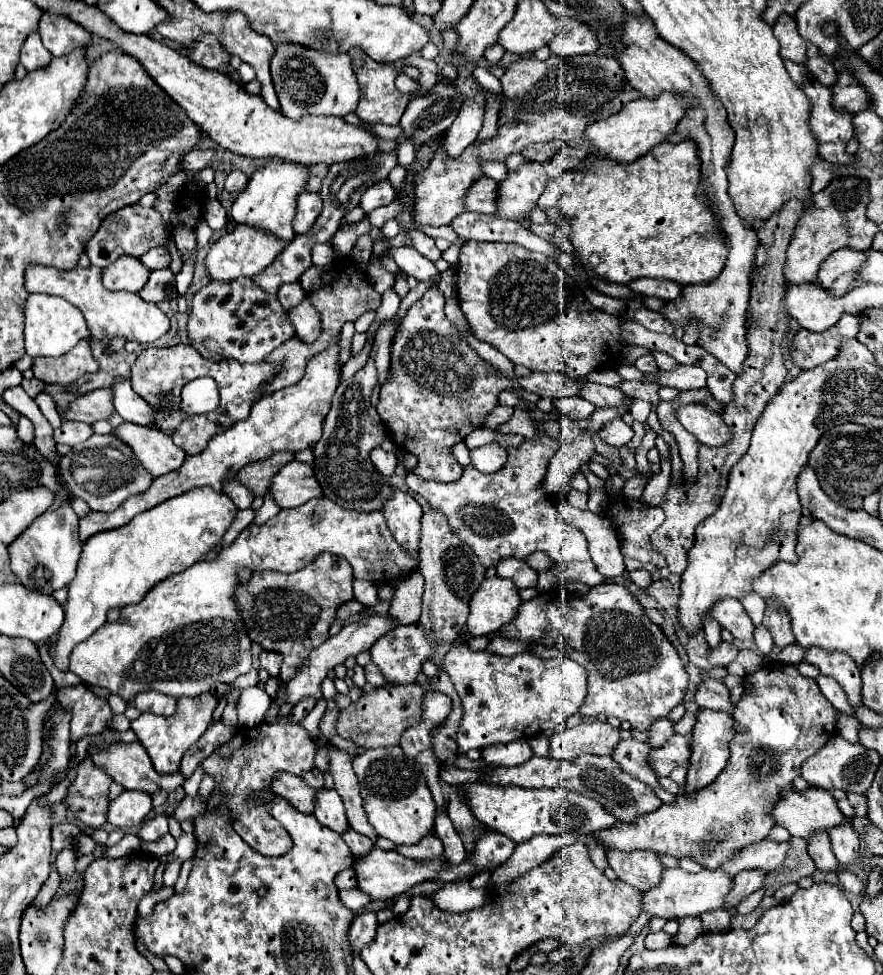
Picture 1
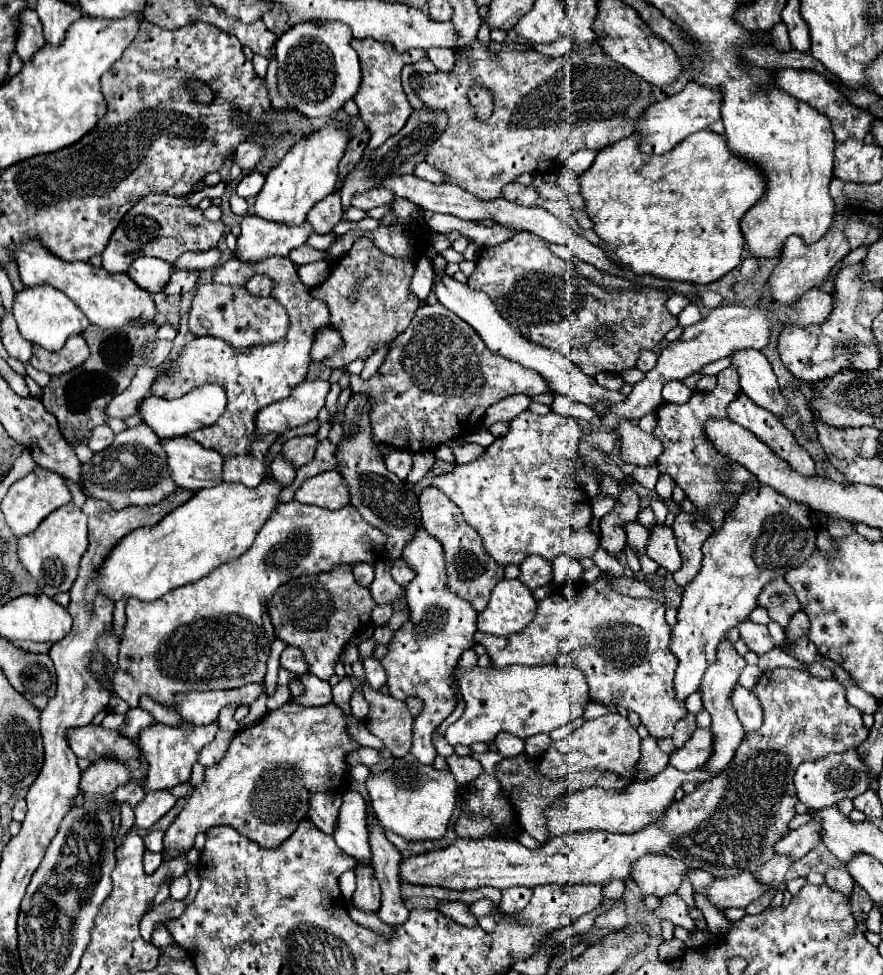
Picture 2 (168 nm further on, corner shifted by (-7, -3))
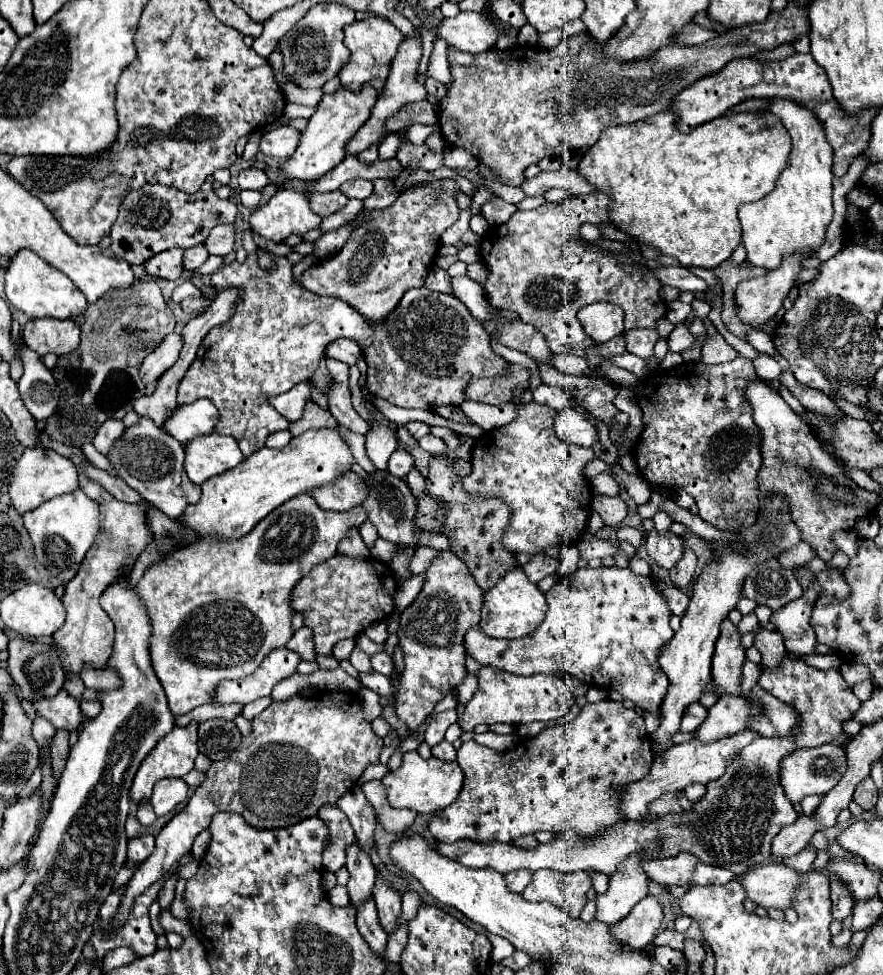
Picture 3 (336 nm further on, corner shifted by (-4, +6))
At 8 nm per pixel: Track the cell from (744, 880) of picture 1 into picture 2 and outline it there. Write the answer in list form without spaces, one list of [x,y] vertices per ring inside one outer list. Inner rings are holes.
[[[776,854],[772,860],[768,860],[764,866],[760,866],[760,870],[756,870],[754,878],[768,888],[776,888],[784,880],[784,874],[790,866],[792,866],[792,862],[786,856]]]

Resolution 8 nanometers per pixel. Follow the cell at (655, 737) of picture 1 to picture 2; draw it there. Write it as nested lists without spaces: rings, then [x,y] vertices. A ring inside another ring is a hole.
[[[686,714],[680,722],[676,722],[674,726],[674,734],[672,734],[672,742],[676,748],[684,746],[684,742],[692,736],[692,732],[696,730],[696,720],[694,714]]]

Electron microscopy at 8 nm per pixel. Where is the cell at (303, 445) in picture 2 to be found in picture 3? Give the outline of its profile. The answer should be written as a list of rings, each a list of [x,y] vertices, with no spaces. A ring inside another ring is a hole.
[[[309,399],[309,405],[305,405],[305,413],[299,421],[289,425],[291,435],[301,435],[307,429],[321,429],[321,427],[337,427],[337,419],[331,415],[331,411],[319,407],[315,401]]]

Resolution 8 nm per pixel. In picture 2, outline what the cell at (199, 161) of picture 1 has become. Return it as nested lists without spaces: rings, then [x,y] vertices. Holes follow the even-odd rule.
[[[244,140],[244,142],[240,142],[240,146],[232,152],[230,160],[232,160],[232,164],[238,164],[242,170],[254,170],[262,156],[264,156],[264,148],[262,148],[262,146],[256,146],[256,144]]]

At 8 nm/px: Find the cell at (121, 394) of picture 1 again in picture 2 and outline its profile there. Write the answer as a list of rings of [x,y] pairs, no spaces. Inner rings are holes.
[[[204,384],[204,386],[196,386],[196,390],[190,390],[188,394],[176,400],[148,396],[144,398],[144,402],[140,402],[138,414],[142,416],[142,422],[148,424],[158,434],[158,438],[176,438],[176,436],[194,432],[198,428],[212,426],[220,418],[220,414],[226,410],[226,402],[228,400],[220,384]]]

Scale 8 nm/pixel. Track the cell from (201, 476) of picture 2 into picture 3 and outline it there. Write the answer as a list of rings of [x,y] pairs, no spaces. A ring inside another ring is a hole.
[[[211,433],[185,445],[185,471],[197,485],[237,467],[245,457],[233,437]]]

